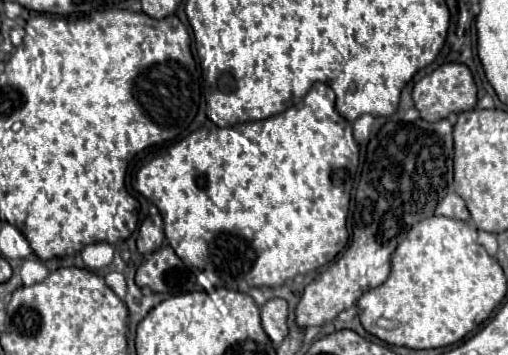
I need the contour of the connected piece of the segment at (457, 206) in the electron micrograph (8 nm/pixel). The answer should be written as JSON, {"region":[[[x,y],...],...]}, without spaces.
{"region":[[[447,193],[445,199],[437,205],[435,215],[443,215],[443,217],[451,217],[451,219],[461,219],[461,221],[471,221],[469,219],[469,211],[465,207],[465,201],[457,195],[457,193]]]}

